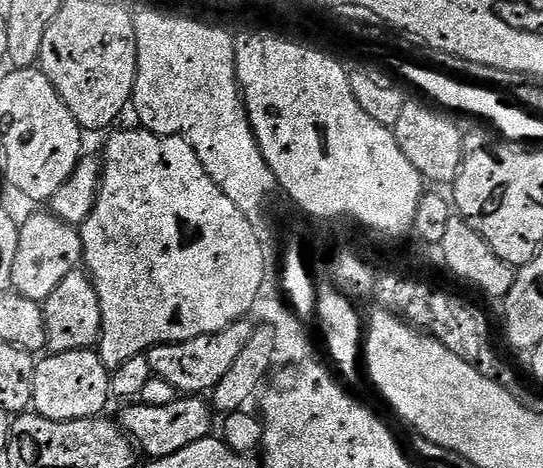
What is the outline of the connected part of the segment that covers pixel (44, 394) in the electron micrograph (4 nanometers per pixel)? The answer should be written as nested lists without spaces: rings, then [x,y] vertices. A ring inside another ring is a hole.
[[[90,348],[72,352],[51,352],[35,365],[33,378],[33,412],[57,422],[94,420],[102,417],[107,403],[113,400],[111,391],[112,369]]]

